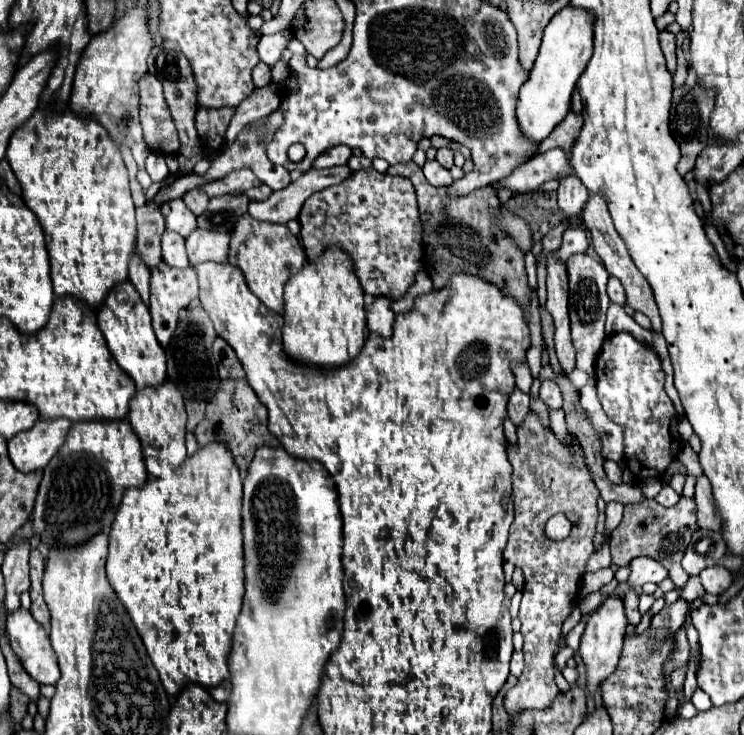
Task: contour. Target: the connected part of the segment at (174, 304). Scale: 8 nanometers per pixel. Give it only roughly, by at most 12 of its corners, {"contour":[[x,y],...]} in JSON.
{"contour":[[194,266],[150,268],[150,314],[166,346],[198,296]]}

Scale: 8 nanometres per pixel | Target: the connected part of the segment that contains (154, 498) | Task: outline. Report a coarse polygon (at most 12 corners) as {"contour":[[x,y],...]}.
{"contour":[[212,442],[128,488],[106,574],[168,694],[216,686],[244,596]]}

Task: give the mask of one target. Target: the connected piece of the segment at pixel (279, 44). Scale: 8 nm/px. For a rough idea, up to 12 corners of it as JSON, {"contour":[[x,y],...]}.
{"contour":[[292,34],[262,36],[258,54],[274,66],[286,50]]}

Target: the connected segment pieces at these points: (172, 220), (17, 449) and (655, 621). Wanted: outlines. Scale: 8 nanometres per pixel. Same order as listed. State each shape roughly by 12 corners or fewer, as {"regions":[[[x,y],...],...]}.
{"regions":[[[182,198],[160,206],[166,230],[186,238],[196,228],[196,216]],[[38,418],[8,440],[20,472],[44,468],[64,444],[64,418]],[[678,598],[654,618],[654,628],[676,632],[688,614],[688,602]]]}

